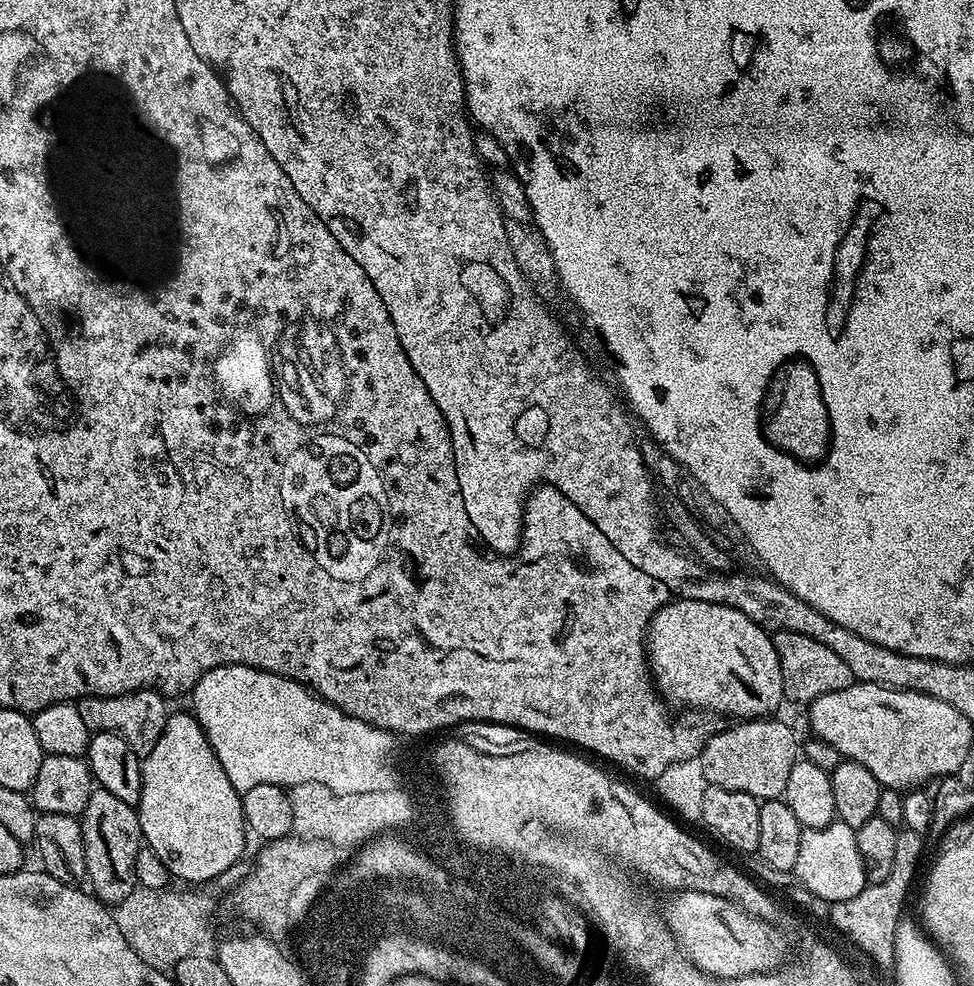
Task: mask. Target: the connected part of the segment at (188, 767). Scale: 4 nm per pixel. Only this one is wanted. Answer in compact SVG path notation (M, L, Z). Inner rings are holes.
M173 711L169 715L166 730L162 730L162 738L158 738L154 750L143 757L140 773L140 835L143 843L152 848L154 854L164 863L169 877L176 879L177 876L180 880L189 880L189 885L200 886L211 882L230 866L241 863L240 855L244 852L244 836L246 837L244 802L230 778L226 778L222 762L218 762L206 734L191 711Z

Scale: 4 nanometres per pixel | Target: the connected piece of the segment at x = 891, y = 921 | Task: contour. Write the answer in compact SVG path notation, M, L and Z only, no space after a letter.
M901 831L898 835L898 851L894 853L894 870L890 878L881 884L865 884L864 889L854 898L831 905L830 924L833 924L852 944L857 944L876 964L886 970L893 967L895 961L895 930L904 911L904 899L912 888L912 879L916 876L916 867L920 864L920 855L924 852L925 837L919 832Z

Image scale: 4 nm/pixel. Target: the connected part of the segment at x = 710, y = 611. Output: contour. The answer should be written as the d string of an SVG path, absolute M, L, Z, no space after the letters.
M673 599L671 602L665 603L663 608L659 608L653 614L651 622L648 623L646 629L646 651L650 661L650 671L654 677L656 691L662 697L665 705L671 706L673 709L675 709L674 707L698 708L694 710L707 710L712 714L717 714L716 712L729 712L730 715L736 716L732 718L743 722L771 717L775 713L772 711L780 703L785 703L786 697L784 694L784 683L782 682L782 666L776 653L776 647L772 645L772 636L765 632L763 628L759 628L750 618L746 618L746 614L742 614L737 608L722 606L714 602Z

